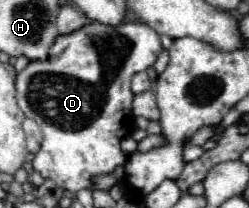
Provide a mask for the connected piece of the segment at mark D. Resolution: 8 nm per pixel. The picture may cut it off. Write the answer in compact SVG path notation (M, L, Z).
M92 22L72 34L58 36L46 62L30 62L16 76L16 98L20 110L28 118L36 120L44 134L40 152L32 160L34 170L40 172L42 178L54 180L60 188L78 192L82 188L90 188L92 176L108 174L116 166L124 164L126 156L120 150L120 140L134 128L134 122L130 122L130 104L134 98L130 92L130 80L136 72L144 72L154 66L160 52L160 36L144 22L124 22L120 26L104 26L100 22Z

